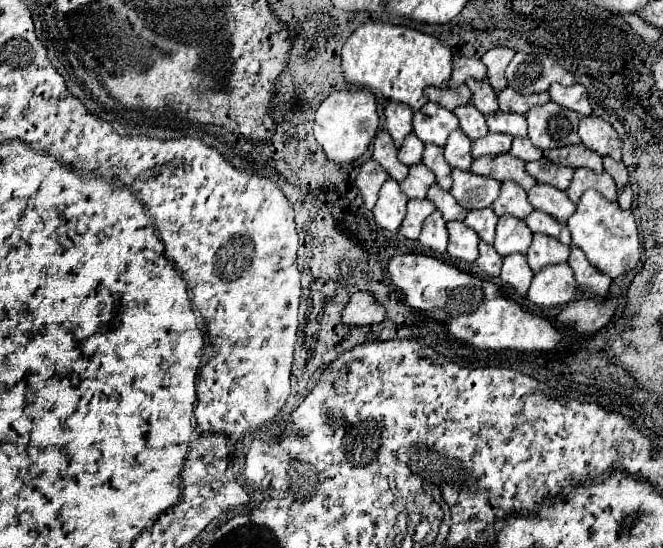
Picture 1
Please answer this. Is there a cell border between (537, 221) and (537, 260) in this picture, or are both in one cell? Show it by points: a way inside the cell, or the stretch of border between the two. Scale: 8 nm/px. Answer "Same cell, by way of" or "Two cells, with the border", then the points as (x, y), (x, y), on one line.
Two cells, with the border (533, 235), (543, 234), (547, 237), (556, 238), (556, 240), (558, 240), (558, 242), (561, 242), (562, 244), (570, 245)

